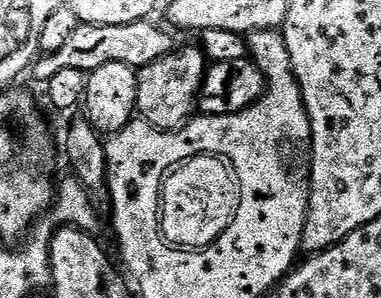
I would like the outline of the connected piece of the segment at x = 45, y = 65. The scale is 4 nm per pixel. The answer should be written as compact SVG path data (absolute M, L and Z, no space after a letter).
M149 18L118 26L77 23L74 34L70 34L70 39L62 45L61 49L39 57L41 60L36 64L36 76L40 82L47 82L61 70L82 70L90 73L98 70L98 66L106 66L110 62L122 62L126 66L139 70L147 64L153 64L158 58L168 56L178 48L177 33L171 27L163 23L155 24L154 21L155 19Z

